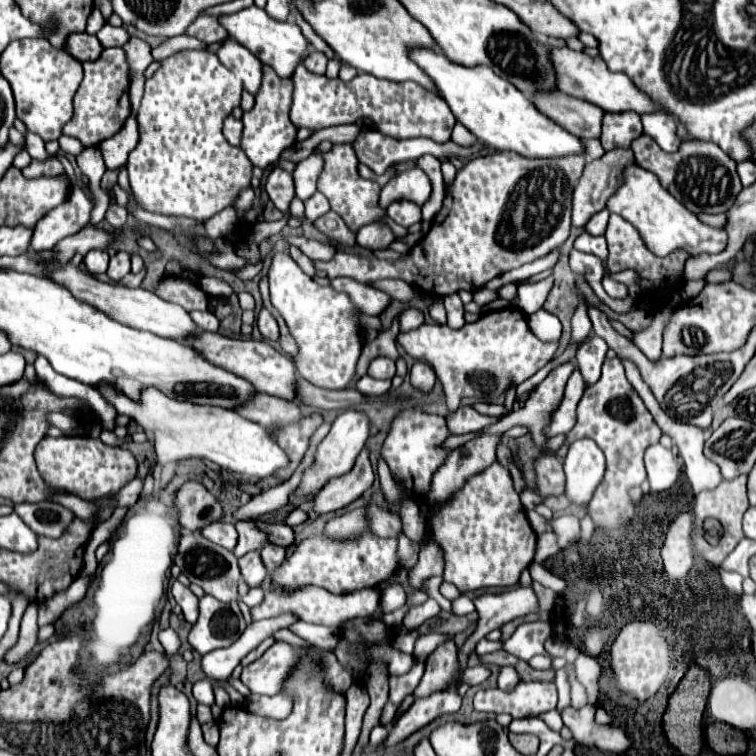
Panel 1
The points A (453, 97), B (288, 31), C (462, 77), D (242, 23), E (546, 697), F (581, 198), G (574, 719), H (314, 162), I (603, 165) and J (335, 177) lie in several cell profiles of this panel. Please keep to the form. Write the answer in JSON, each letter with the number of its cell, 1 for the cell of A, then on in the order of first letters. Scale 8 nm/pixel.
{"A":1,"B":2,"C":1,"D":2,"E":3,"F":4,"G":5,"H":6,"I":4,"J":7}

